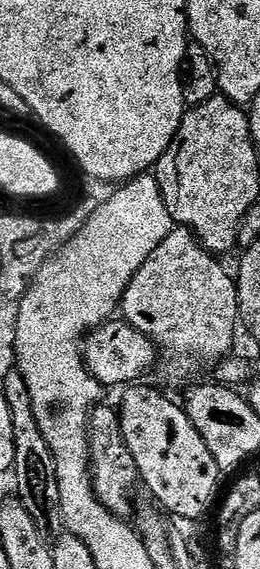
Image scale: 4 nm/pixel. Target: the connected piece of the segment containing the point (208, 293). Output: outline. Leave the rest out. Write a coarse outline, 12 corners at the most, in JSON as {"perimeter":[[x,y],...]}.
{"perimeter":[[175,228],[122,317],[183,370],[232,353],[239,287]]}

